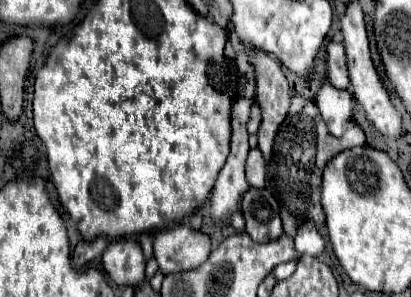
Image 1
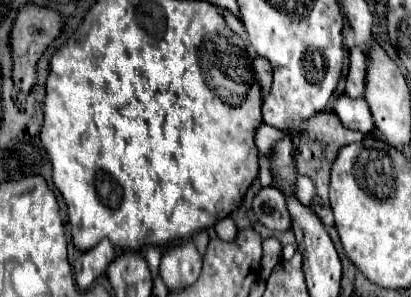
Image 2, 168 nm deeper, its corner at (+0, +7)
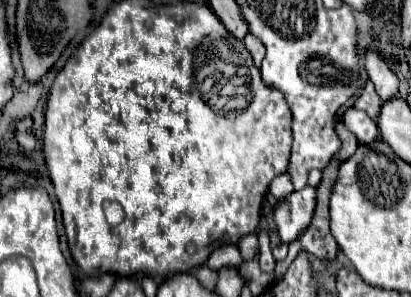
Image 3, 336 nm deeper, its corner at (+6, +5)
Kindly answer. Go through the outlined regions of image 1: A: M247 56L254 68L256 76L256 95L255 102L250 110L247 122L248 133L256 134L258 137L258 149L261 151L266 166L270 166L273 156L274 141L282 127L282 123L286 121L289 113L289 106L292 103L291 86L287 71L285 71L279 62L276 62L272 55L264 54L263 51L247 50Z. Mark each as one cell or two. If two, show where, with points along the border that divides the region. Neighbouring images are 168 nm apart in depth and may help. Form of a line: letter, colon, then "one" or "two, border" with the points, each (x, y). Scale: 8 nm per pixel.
A: two, border (255, 101), (259, 104), (261, 114), (260, 125), (256, 134)

